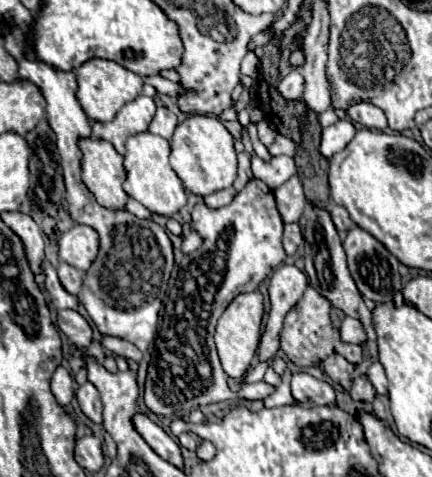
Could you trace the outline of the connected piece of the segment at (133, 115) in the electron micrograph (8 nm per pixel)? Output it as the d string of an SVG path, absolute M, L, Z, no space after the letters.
M138 96L136 100L128 102L114 120L110 122L94 122L92 124L92 138L108 140L118 154L124 154L124 142L132 134L146 132L152 118L156 114L156 104L148 96Z

